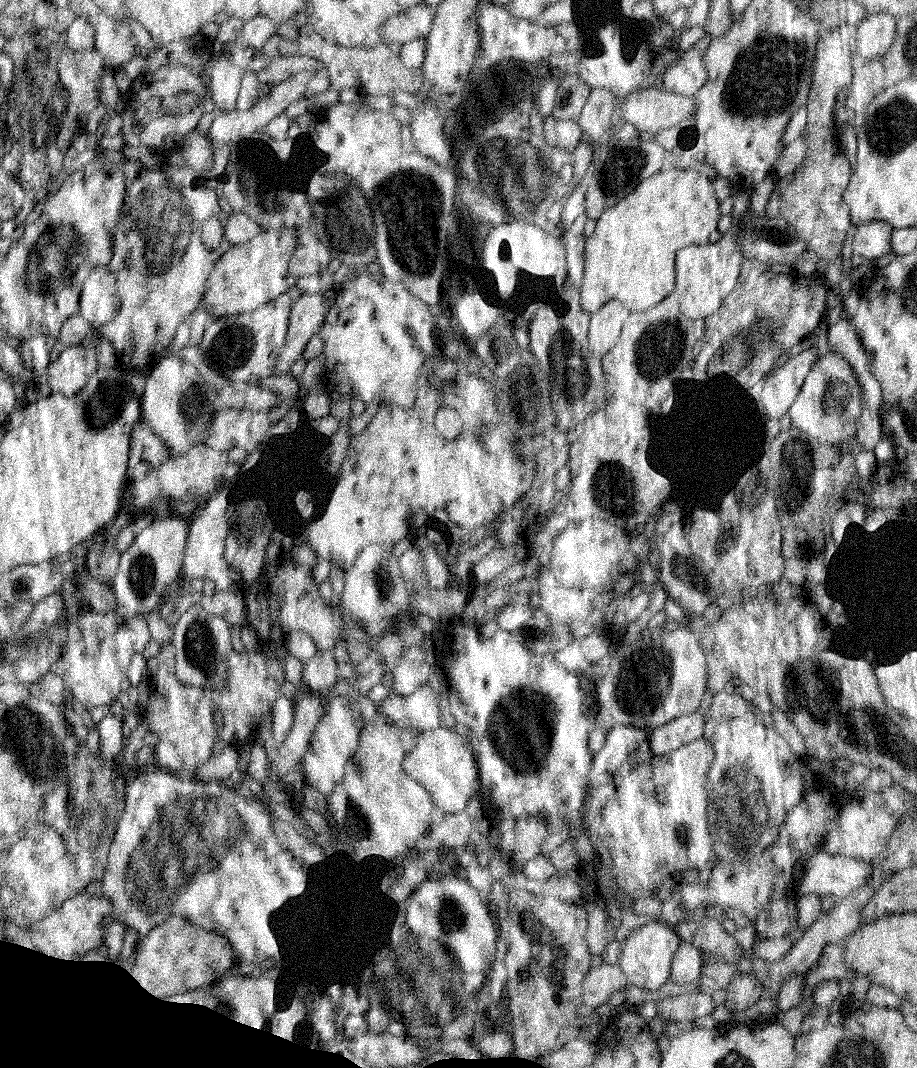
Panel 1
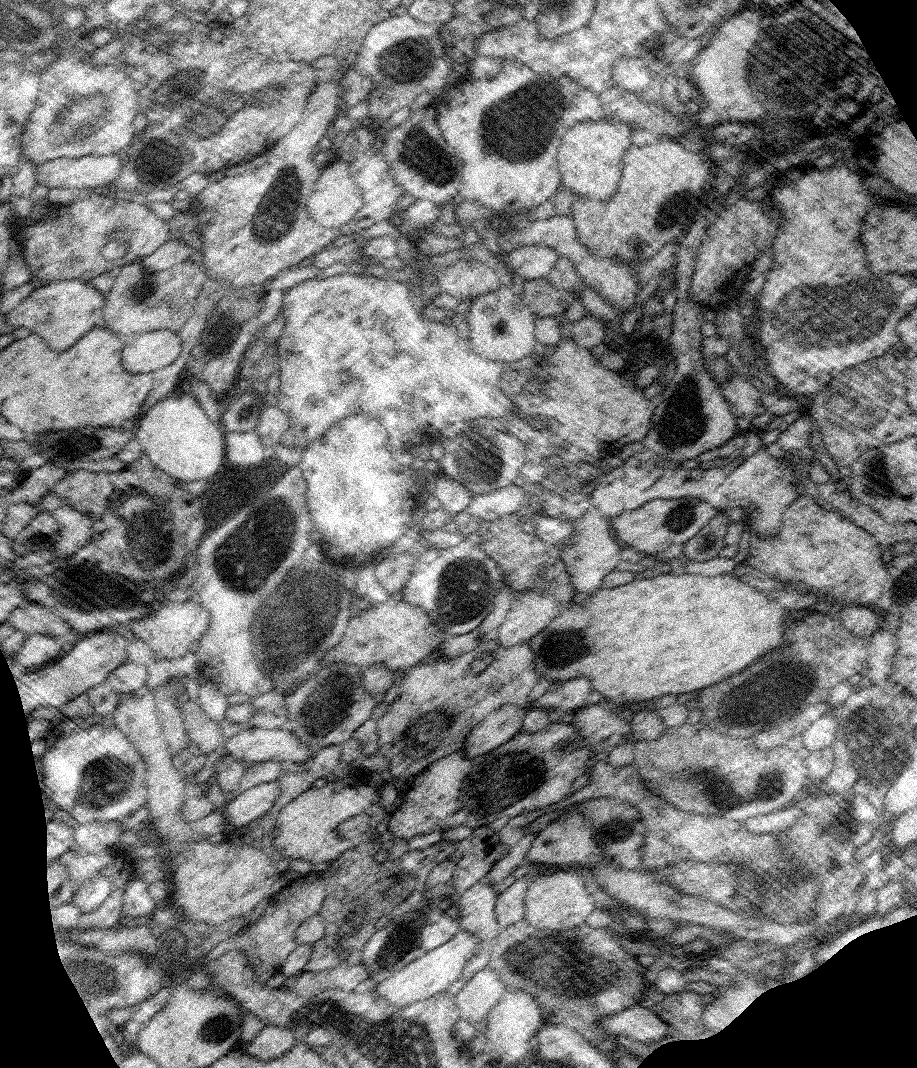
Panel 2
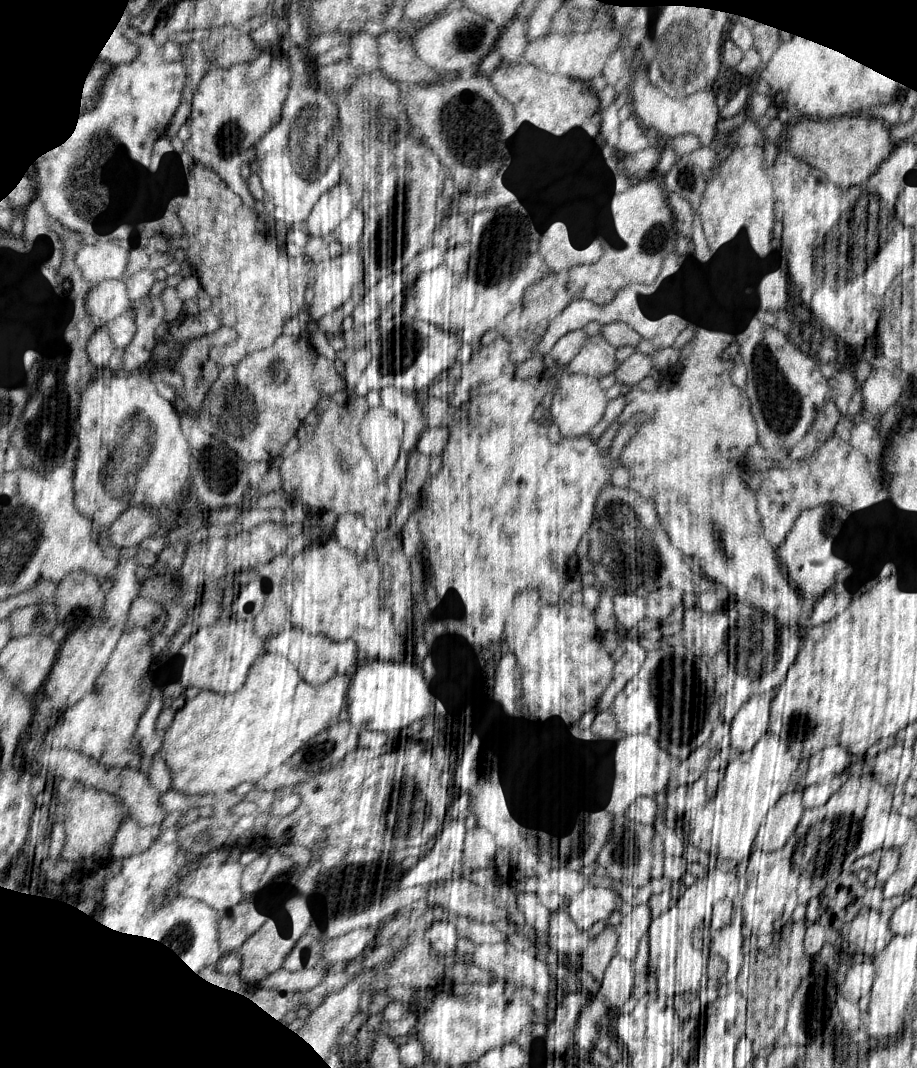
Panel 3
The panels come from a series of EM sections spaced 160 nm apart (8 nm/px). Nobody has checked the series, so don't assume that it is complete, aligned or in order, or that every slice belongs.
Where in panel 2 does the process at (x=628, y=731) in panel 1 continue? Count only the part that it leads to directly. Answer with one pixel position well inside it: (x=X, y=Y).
(x=584, y=56)

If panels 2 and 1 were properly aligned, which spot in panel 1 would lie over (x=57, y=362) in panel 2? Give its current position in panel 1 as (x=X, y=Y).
(x=675, y=239)

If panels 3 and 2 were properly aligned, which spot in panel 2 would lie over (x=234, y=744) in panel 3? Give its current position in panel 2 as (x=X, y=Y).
(x=33, y=395)

